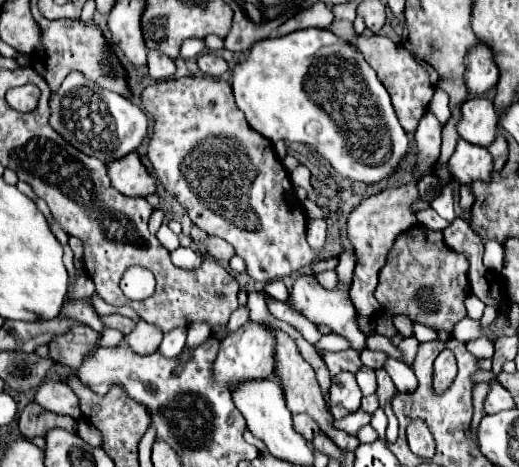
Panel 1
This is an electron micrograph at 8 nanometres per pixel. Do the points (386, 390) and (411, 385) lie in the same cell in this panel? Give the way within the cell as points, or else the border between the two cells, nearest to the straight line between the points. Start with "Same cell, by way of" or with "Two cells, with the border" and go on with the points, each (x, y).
Two cells, with the border (383, 368), (389, 374), (389, 377), (391, 377), (391, 379), (393, 380), (395, 387), (398, 389), (398, 392)

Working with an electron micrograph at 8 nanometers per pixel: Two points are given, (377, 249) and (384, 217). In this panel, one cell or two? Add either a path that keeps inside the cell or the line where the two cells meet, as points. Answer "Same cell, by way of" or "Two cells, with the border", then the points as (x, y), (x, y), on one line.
Same cell, by way of (380, 233)

